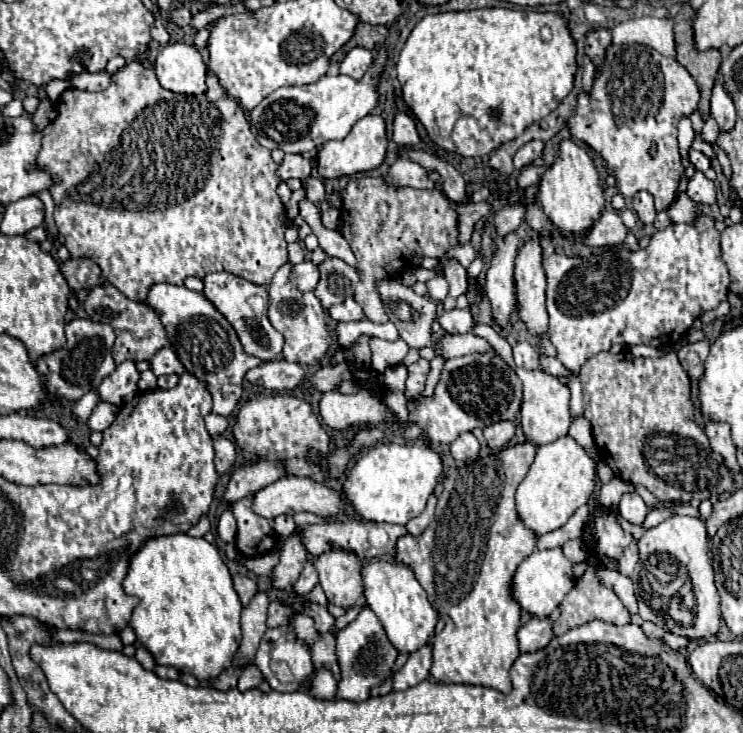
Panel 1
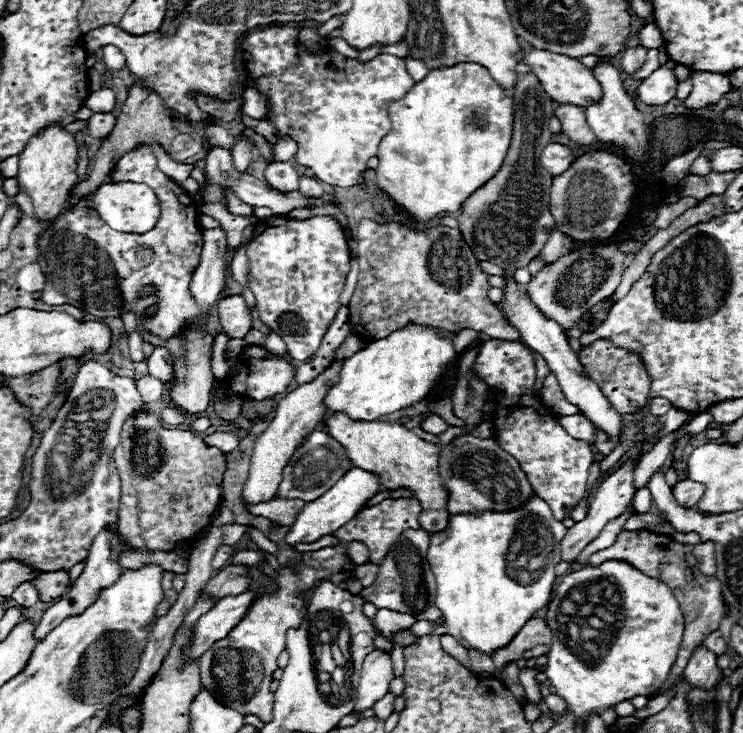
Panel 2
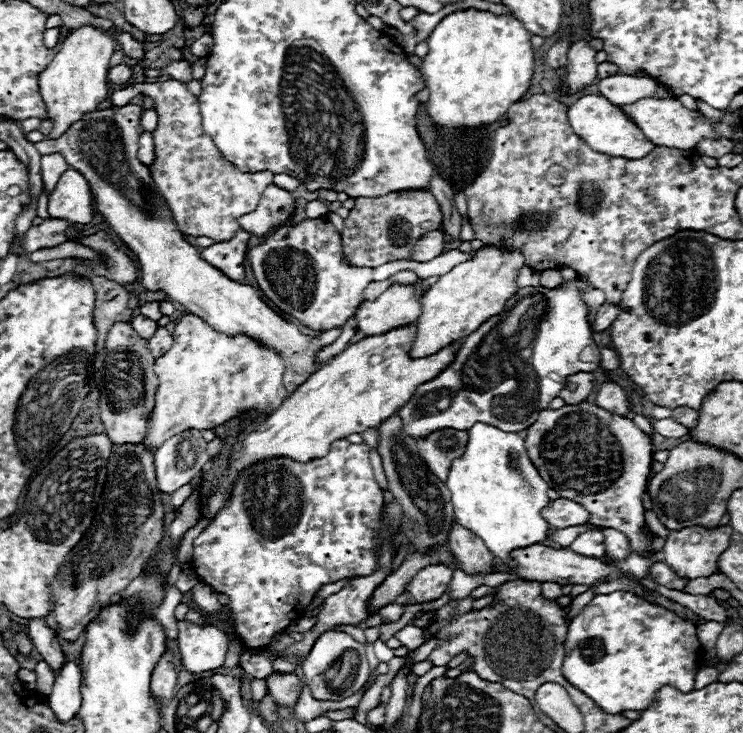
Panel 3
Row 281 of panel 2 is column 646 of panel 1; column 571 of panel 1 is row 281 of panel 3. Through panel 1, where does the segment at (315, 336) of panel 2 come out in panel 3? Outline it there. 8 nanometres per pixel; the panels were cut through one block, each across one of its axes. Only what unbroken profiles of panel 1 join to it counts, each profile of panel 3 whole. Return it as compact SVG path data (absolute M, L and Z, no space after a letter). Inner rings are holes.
M302 220L298 224L282 226L272 232L260 246L248 250L248 262L256 276L258 288L286 314L294 316L298 322L314 328L314 330L330 330L334 326L342 326L348 318L352 318L358 306L364 302L362 292L370 282L388 280L396 272L412 270L420 278L440 276L454 268L456 264L468 260L472 254L460 250L448 250L430 262L410 262L410 260L394 260L382 264L380 268L352 268L342 262L342 238L336 228L324 220Z

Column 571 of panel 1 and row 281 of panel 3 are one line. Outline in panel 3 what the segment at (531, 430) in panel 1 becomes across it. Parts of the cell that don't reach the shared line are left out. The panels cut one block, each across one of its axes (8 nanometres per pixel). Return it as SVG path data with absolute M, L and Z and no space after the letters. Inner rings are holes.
M422 280L414 284L392 284L376 300L362 302L356 312L358 330L364 332L364 336L372 336L384 334L398 326L406 326L420 316L422 298Z

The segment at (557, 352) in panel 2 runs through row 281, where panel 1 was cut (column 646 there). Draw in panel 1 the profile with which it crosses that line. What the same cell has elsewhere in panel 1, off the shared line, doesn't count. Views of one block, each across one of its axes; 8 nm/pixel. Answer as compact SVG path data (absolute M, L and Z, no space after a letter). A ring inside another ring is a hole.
M626 492L618 504L618 512L624 520L632 522L632 524L642 524L644 516L648 514L648 506L644 504L644 500L640 498L640 494L636 492Z

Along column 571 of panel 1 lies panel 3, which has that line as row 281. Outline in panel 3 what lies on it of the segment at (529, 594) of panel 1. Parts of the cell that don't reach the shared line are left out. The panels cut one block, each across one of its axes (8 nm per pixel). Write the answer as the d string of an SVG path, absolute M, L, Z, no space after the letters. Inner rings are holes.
M578 274L574 280L564 280L558 288L520 288L504 306L506 310L492 316L492 320L486 320L476 332L472 332L472 336L462 342L454 362L434 380L418 386L414 398L398 410L404 432L418 438L428 436L438 428L468 430L476 422L486 422L506 432L520 432L534 424L538 412L548 408L548 402L560 394L566 376L598 368L598 362L580 360L580 352L588 344L594 344L588 324L588 306L582 300L582 292L590 286L588 278Z

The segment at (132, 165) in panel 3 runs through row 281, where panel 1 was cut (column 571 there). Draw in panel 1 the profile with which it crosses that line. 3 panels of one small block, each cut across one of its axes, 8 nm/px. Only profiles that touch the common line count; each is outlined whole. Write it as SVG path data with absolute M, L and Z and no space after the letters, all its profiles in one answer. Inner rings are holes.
M562 140L558 158L540 178L540 188L536 198L544 208L544 212L548 214L548 218L562 232L572 236L582 236L604 210L604 192L600 184L600 174L588 152L582 150L578 144L574 144L572 140Z

